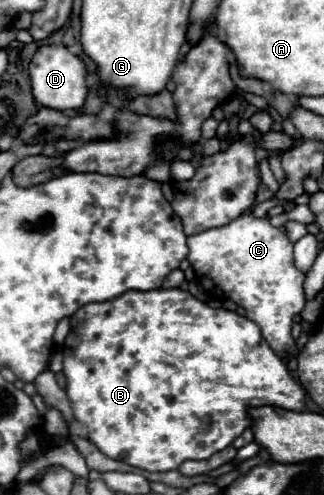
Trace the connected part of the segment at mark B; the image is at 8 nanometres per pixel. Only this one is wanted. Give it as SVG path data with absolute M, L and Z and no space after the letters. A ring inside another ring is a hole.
M159 288L159 290L149 290L149 292L129 290L129 292L121 294L119 298L113 298L107 302L91 302L87 306L81 306L71 316L71 334L67 336L65 346L73 356L73 358L65 358L63 370L65 370L65 378L67 378L67 396L71 400L75 420L89 428L89 440L103 454L107 454L109 458L127 462L141 470L167 472L167 470L179 468L185 460L207 460L215 452L227 448L237 436L243 434L245 428L249 428L253 424L253 420L249 416L249 408L269 404L269 406L277 406L283 410L295 410L295 412L307 410L307 404L305 404L307 394L305 394L303 386L291 378L287 366L265 342L265 338L261 336L261 330L255 322L251 322L245 316L239 316L237 312L225 310L225 308L211 308L181 288L167 288L167 290Z

